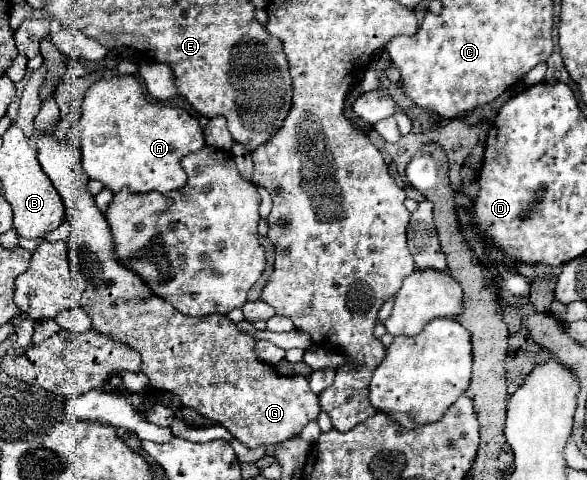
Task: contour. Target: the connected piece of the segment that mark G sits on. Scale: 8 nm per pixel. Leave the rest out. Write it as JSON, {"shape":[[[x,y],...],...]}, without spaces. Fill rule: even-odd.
{"shape":[[[52,132],[36,136],[38,146],[38,160],[46,176],[52,180],[54,188],[64,200],[66,216],[72,226],[70,236],[66,240],[68,244],[68,256],[70,256],[70,268],[80,274],[86,280],[86,288],[82,292],[82,308],[92,318],[92,328],[100,334],[106,334],[110,338],[122,340],[128,348],[134,348],[142,356],[140,370],[148,376],[150,392],[172,392],[180,398],[182,406],[194,408],[208,420],[224,426],[236,440],[240,440],[248,448],[278,444],[282,440],[294,438],[302,432],[302,428],[316,420],[320,414],[318,394],[314,394],[308,386],[308,380],[300,374],[296,376],[278,376],[274,368],[256,356],[256,342],[258,338],[238,330],[238,326],[228,320],[228,316],[212,314],[204,320],[186,316],[178,312],[170,302],[154,296],[150,292],[150,286],[142,282],[140,276],[130,272],[128,268],[122,268],[118,262],[118,256],[114,256],[114,240],[110,232],[110,224],[106,222],[104,214],[94,204],[92,194],[88,192],[88,176],[82,172],[82,164],[78,162],[78,156],[74,156],[72,144],[66,140],[58,142]]]}

